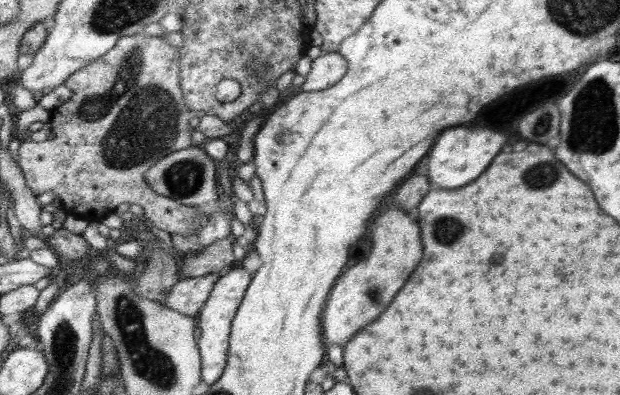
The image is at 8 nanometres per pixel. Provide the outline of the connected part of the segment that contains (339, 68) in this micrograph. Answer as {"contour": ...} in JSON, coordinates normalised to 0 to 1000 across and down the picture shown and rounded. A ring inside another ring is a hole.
{"contour":[[[545,132],[518,137],[503,152],[500,182],[485,215],[487,230],[516,230],[545,210],[560,182],[560,154]]]}

